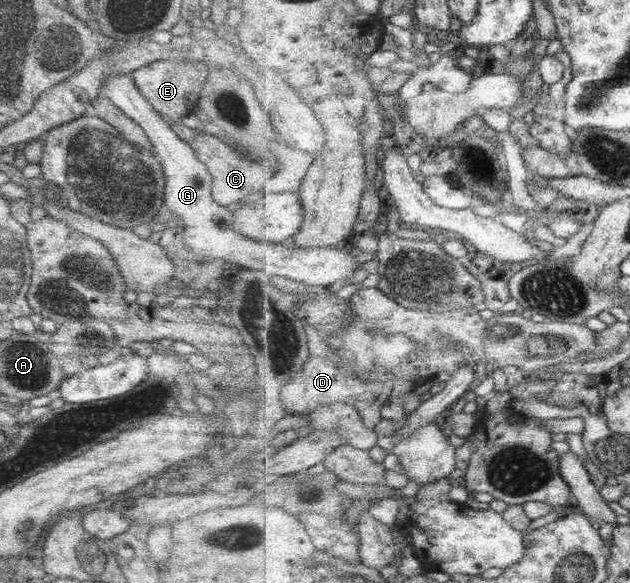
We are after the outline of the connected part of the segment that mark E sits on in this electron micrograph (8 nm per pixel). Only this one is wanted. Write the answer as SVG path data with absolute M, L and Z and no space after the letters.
M169 60L154 61L129 73L142 97L163 117L178 123L192 113L197 103L198 91L207 80L209 66L204 63L174 63Z

